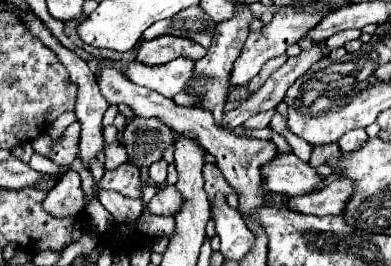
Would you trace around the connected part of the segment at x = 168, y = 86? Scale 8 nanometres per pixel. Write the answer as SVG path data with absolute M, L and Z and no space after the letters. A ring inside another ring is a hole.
M172 60L172 64L164 64L164 68L144 68L142 64L128 64L124 68L124 76L138 86L150 88L166 98L174 98L178 92L186 88L186 82L192 76L192 60Z

